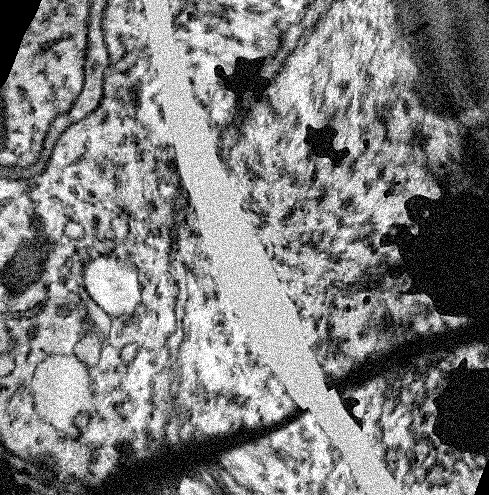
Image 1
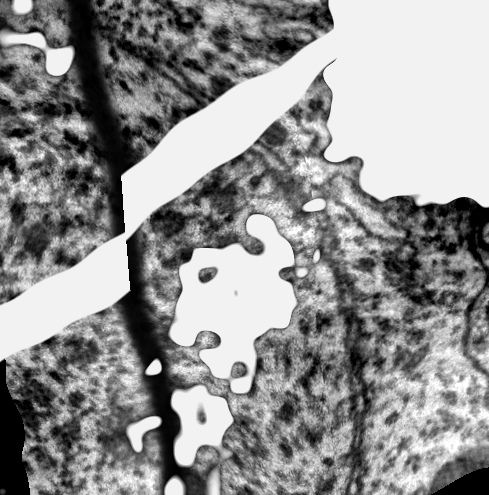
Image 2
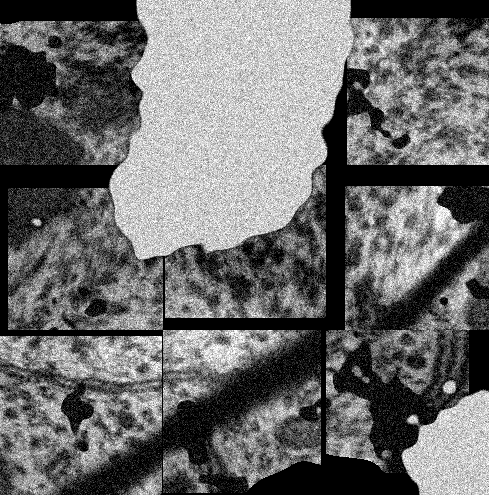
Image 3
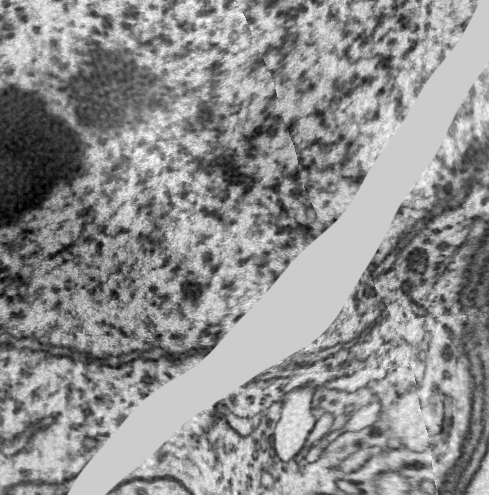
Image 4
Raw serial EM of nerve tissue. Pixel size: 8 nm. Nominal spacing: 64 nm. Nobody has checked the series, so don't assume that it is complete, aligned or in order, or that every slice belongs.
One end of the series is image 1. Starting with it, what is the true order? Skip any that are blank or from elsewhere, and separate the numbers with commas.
1, 4, 3, 2

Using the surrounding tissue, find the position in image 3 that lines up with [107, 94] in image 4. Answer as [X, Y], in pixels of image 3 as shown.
[105, 105]

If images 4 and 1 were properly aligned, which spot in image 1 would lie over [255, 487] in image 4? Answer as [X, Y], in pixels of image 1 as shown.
[64, 207]

